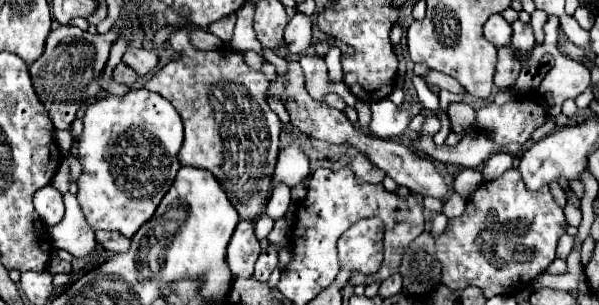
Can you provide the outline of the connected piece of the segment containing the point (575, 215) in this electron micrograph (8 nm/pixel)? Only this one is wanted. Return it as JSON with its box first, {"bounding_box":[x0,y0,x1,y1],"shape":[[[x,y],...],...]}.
{"bounding_box":[563,189,581,227],"shape":[[[563,189],[565,197],[567,197],[567,205],[565,205],[565,217],[567,217],[567,223],[573,225],[573,227],[579,227],[581,223],[581,211],[579,207],[575,207],[571,201],[569,201],[569,189]]]}

